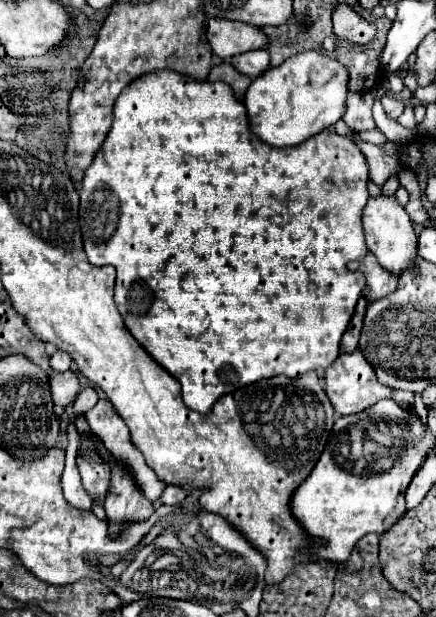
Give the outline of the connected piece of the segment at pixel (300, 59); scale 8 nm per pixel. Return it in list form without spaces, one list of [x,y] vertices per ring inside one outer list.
[[[316,51],[298,53],[286,59],[280,67],[270,67],[250,83],[244,95],[244,105],[250,119],[250,129],[260,141],[272,147],[292,147],[334,125],[346,111],[348,71],[334,59]]]

